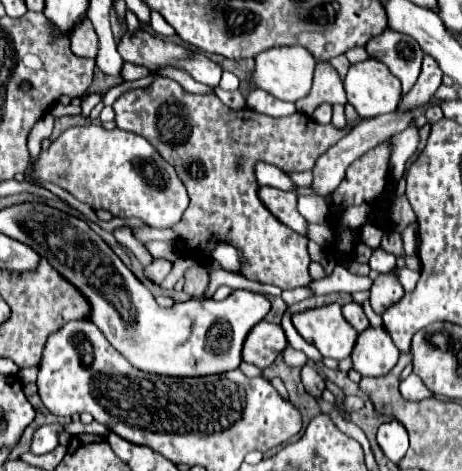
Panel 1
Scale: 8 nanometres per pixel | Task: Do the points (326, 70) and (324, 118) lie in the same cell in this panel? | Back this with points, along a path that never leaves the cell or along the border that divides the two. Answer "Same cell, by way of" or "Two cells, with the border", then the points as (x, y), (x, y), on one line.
Two cells, with the border (311, 117), (311, 114), (313, 114), (315, 108), (318, 108), (321, 104), (327, 103), (333, 105)

